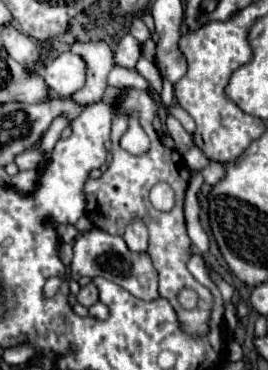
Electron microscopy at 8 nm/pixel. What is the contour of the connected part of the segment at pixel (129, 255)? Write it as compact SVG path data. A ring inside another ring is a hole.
M98 227L92 231L86 231L76 237L74 241L74 259L72 259L72 277L106 277L126 291L130 291L134 297L152 301L158 297L158 273L150 261L148 253L134 253L128 249L126 241L120 235L110 235Z

